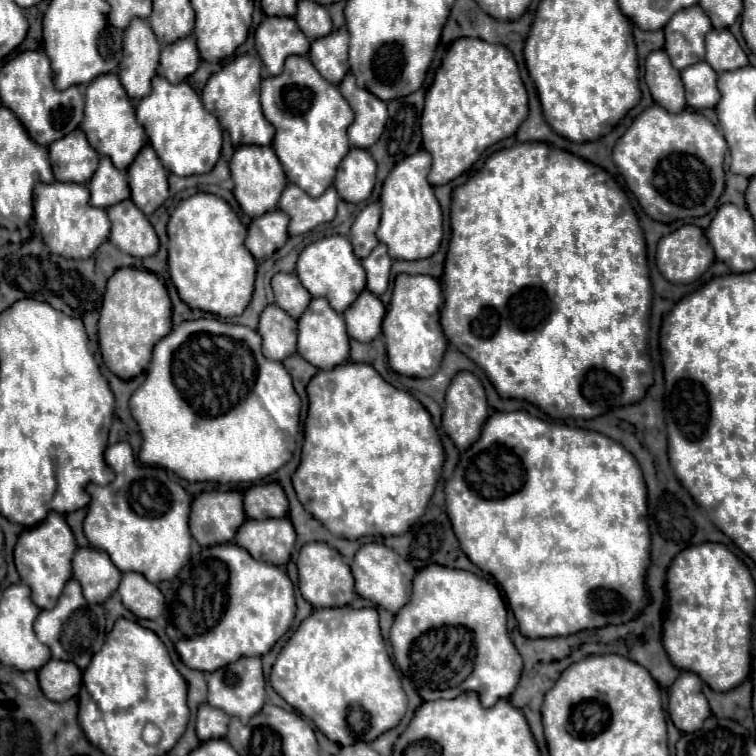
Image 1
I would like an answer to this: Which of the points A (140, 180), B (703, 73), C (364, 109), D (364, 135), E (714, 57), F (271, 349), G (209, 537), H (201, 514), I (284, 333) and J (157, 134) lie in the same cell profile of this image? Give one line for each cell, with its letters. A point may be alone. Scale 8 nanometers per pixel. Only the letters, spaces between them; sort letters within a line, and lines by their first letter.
A
B
C D
E
F I
G H
J

